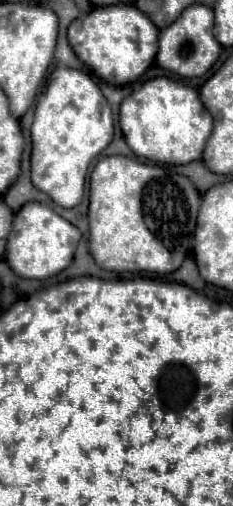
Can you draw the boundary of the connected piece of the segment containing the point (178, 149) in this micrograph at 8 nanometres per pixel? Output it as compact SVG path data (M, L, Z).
M155 77L123 99L119 123L129 149L137 157L167 165L183 165L201 159L205 141L211 135L213 117L203 107L193 87L181 85L169 77Z

